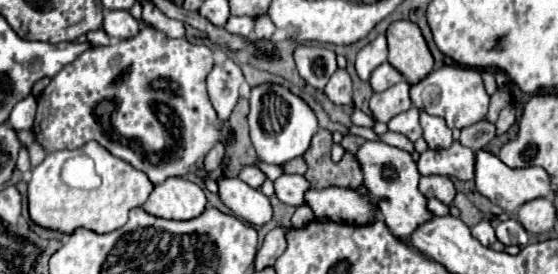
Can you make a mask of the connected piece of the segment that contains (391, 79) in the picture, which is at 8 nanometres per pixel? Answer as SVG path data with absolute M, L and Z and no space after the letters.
M383 62L381 66L377 66L369 78L369 84L373 88L373 92L383 92L387 88L391 88L393 84L401 82L403 76L389 64L389 62Z

